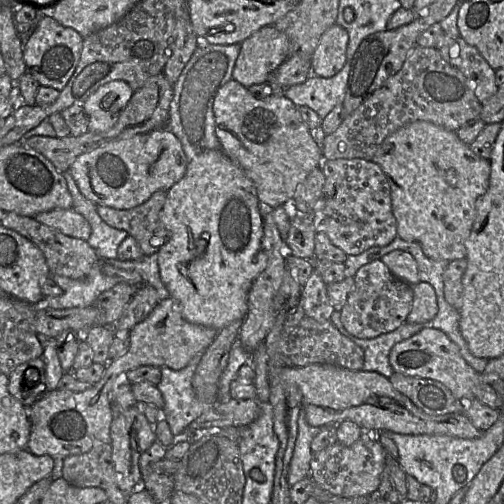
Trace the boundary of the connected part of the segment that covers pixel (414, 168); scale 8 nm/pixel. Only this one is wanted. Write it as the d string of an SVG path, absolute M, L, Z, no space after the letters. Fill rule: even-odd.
M423 120L412 122L388 135L378 147L372 161L381 167L389 181L397 236L420 244L423 253L432 260L464 259L465 242L475 221L478 200L489 186L490 161L476 155L468 144L459 139L455 131Z

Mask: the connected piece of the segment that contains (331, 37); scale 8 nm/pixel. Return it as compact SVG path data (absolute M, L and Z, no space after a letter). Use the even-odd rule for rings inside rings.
M332 24L321 36L311 58L311 72L328 78L345 65L349 35L340 25Z

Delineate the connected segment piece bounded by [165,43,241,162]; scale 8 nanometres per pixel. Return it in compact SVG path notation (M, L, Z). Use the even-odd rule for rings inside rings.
M201 43L173 85L173 98L165 128L179 139L188 162L204 150L221 149L215 131L213 102L218 90L232 79L232 72L240 49L240 44Z

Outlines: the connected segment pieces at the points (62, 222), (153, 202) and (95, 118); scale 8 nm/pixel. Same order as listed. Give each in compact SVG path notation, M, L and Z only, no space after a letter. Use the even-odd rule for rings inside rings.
M74 208L41 212L34 219L70 237L87 241L91 236L92 229L89 222Z
M167 191L155 192L143 204L128 210L97 206L101 219L109 226L126 231L138 243L144 255L157 253L161 247L154 231L160 224L160 212L164 207Z
M114 80L100 86L82 104L88 118L88 132L105 132L111 129L133 95L130 85Z

